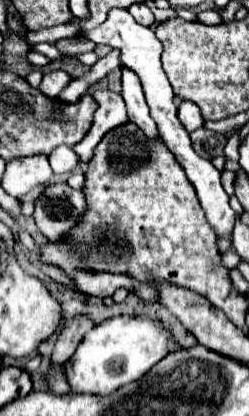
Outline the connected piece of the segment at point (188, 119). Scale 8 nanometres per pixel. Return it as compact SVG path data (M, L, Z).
M182 101L182 103L180 103L180 107L178 107L178 119L180 119L180 123L184 125L184 129L186 129L188 133L192 133L194 129L198 129L198 127L204 125L198 105L194 105L194 103L190 103L190 101Z

